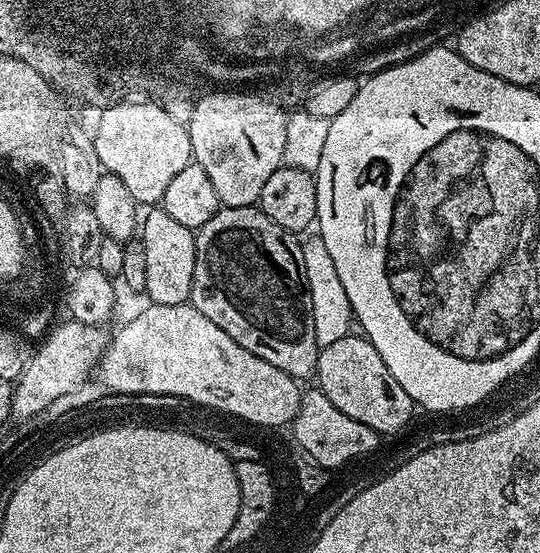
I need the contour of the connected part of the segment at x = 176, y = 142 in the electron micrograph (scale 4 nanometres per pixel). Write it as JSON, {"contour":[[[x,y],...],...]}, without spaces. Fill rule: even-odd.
{"contour":[[[121,101],[105,106],[99,115],[94,138],[105,172],[116,175],[137,204],[159,204],[170,181],[193,162],[187,126],[174,121],[155,101]]]}

